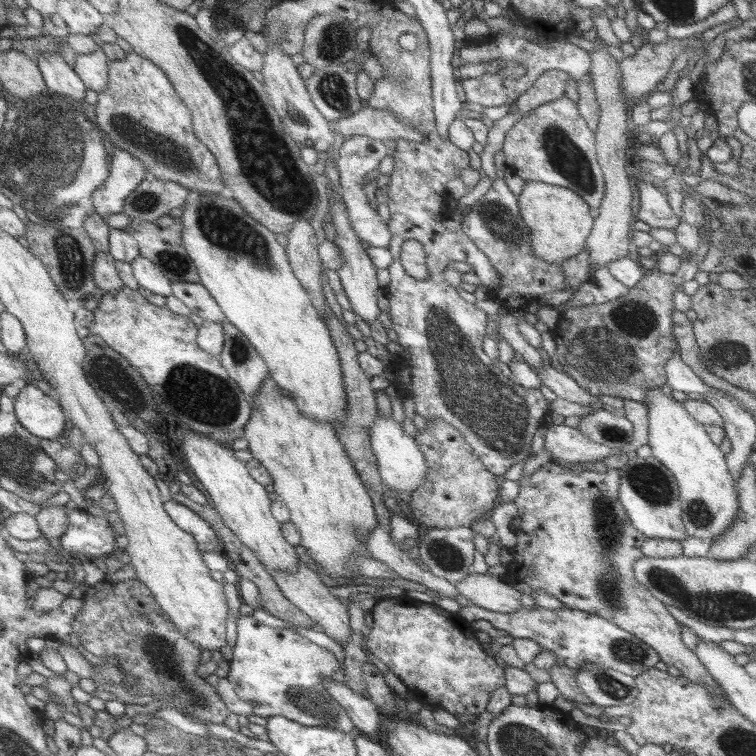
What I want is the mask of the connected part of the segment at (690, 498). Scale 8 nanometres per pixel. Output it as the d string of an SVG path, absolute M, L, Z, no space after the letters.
M649 388L644 404L648 415L648 446L675 478L679 488L681 519L687 536L712 542L729 531L739 513L737 481L728 470L726 454L708 436L705 425L690 416L682 403L658 388Z

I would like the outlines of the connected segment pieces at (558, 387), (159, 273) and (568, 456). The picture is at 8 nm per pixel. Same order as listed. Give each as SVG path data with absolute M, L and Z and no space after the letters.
M548 362L538 369L537 373L541 384L550 388L558 398L578 403L583 407L590 406L596 401L596 398L584 390L570 375L559 372Z
M143 255L131 263L136 279L143 290L155 292L162 296L172 296L175 282L169 278L168 272L162 269L152 260Z
M556 424L546 426L544 433L544 446L552 452L552 463L586 464L614 454L622 454L624 449L608 448L603 444L592 442L577 428Z

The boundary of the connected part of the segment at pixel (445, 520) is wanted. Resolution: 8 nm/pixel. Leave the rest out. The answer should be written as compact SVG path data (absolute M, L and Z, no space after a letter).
M439 418L428 420L424 430L414 437L424 453L428 472L425 483L411 495L407 515L417 524L431 529L470 527L483 519L498 503L501 479L488 472L459 430Z

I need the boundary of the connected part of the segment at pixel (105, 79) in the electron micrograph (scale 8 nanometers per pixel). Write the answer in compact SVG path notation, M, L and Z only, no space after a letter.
M102 47L89 54L77 53L75 69L90 90L104 92L110 86L109 59Z

